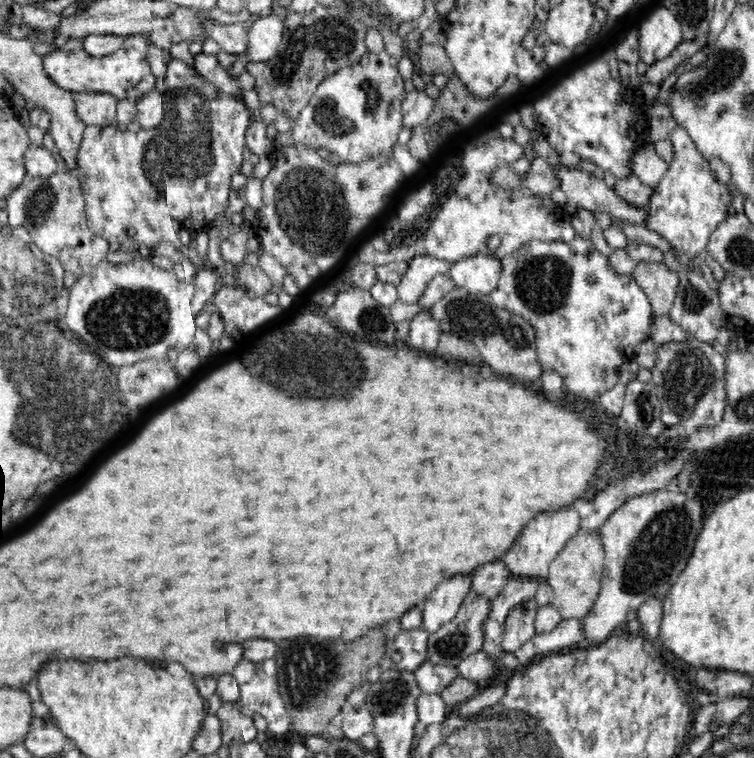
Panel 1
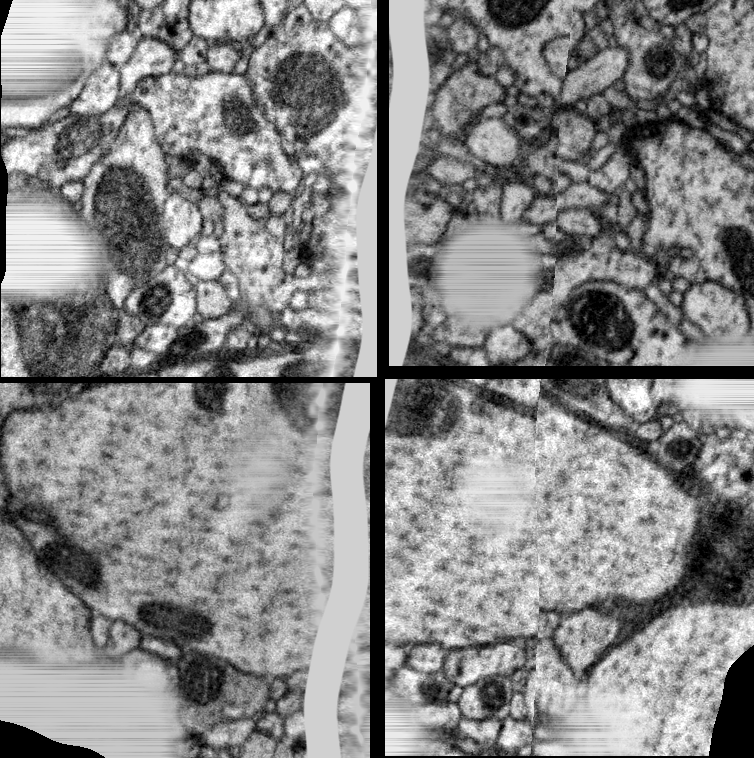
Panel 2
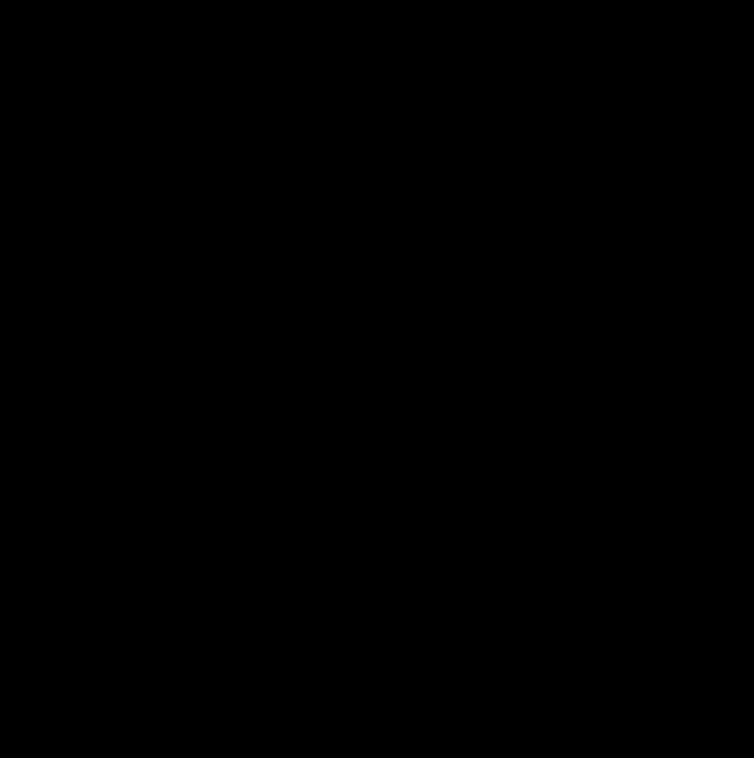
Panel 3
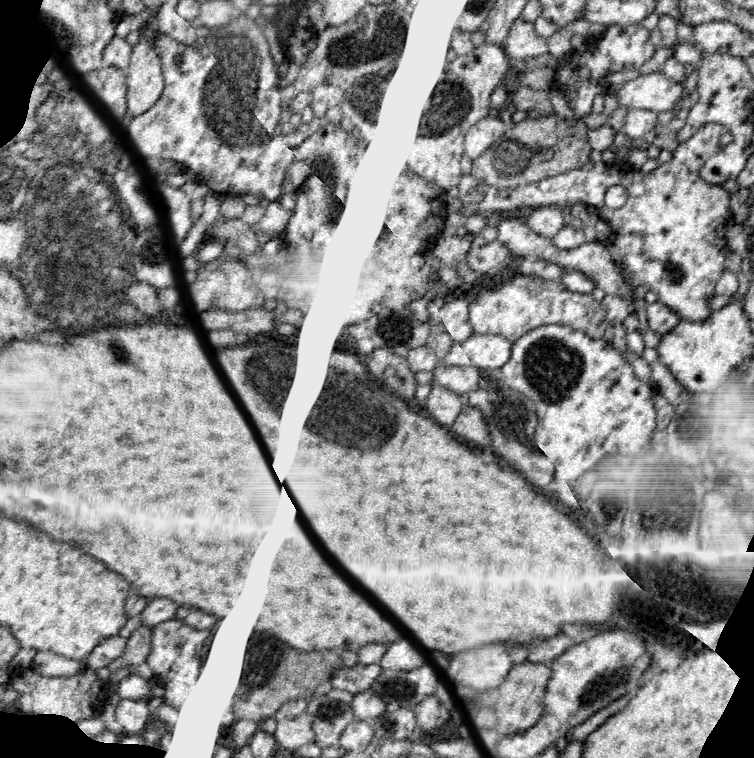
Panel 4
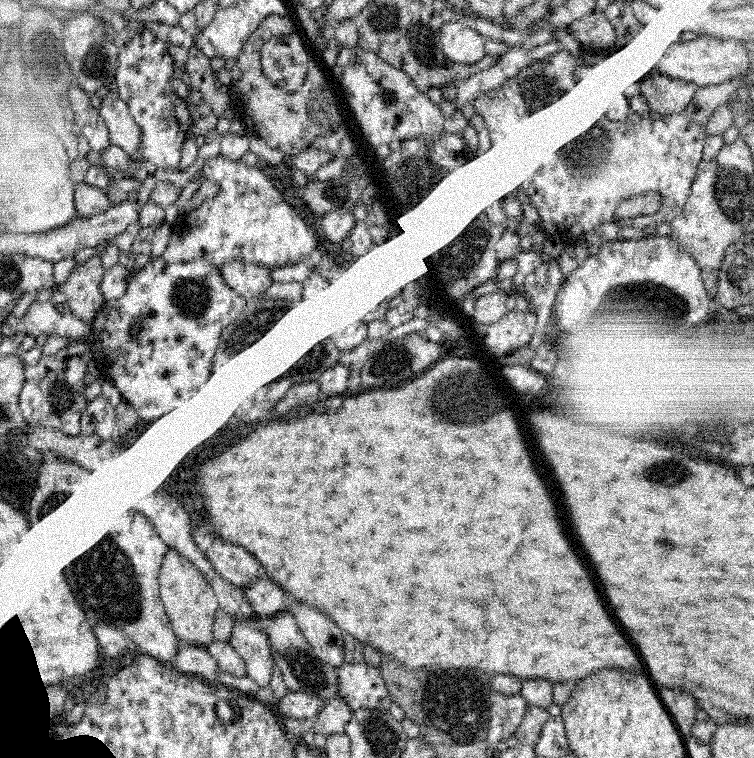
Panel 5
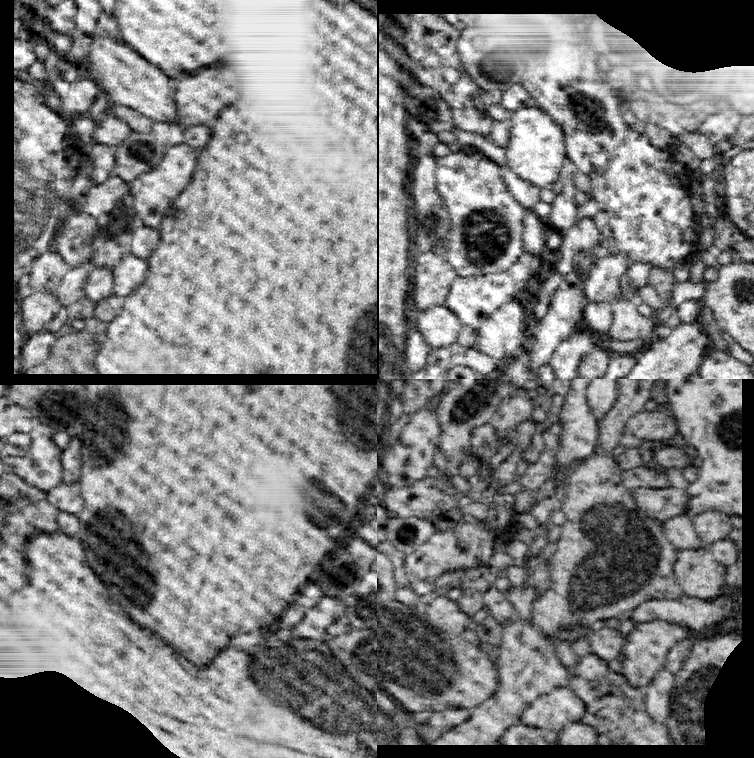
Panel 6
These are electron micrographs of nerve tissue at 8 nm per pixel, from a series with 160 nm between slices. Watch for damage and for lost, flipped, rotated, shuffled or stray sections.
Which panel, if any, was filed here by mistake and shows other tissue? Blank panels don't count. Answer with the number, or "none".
none

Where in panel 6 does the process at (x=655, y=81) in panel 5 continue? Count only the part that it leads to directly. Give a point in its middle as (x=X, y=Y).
(x=552, y=709)

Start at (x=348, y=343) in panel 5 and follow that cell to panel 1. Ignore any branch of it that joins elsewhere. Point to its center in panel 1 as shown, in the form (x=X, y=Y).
(x=420, y=270)

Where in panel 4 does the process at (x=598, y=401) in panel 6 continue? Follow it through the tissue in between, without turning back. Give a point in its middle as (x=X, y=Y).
(x=483, y=136)

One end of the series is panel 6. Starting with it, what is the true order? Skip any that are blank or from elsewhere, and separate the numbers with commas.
6, 2, 4, 1, 5

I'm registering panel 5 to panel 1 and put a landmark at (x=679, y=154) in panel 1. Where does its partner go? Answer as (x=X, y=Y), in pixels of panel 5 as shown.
(x=57, y=168)

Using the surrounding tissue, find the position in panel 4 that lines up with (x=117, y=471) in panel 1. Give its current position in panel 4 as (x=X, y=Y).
(x=121, y=391)

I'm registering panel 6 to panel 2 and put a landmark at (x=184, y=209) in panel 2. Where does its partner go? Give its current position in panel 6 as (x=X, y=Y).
(x=452, y=612)

